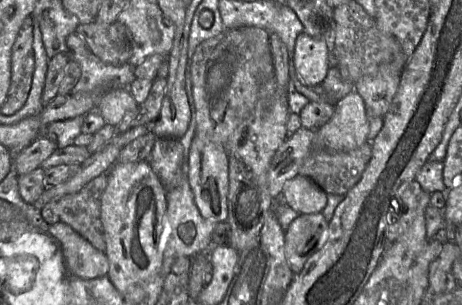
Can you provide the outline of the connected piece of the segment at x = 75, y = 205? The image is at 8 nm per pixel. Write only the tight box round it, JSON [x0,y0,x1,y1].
[41,173,108,251]

